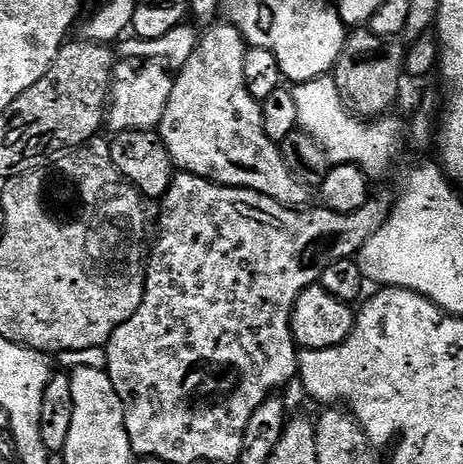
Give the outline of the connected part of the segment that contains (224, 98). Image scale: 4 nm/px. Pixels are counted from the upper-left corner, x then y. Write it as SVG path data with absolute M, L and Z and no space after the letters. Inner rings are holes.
M223 21L207 33L205 31L194 52L187 58L187 63L176 72L171 101L167 101L167 109L163 109L159 134L174 164L188 174L197 175L200 179L211 179L225 187L246 187L258 191L285 207L304 208L310 202L310 188L299 182L291 169L287 169L287 161L283 161L280 146L273 143L263 129L260 102L251 97L243 77L246 50L247 44L240 29L229 21Z

